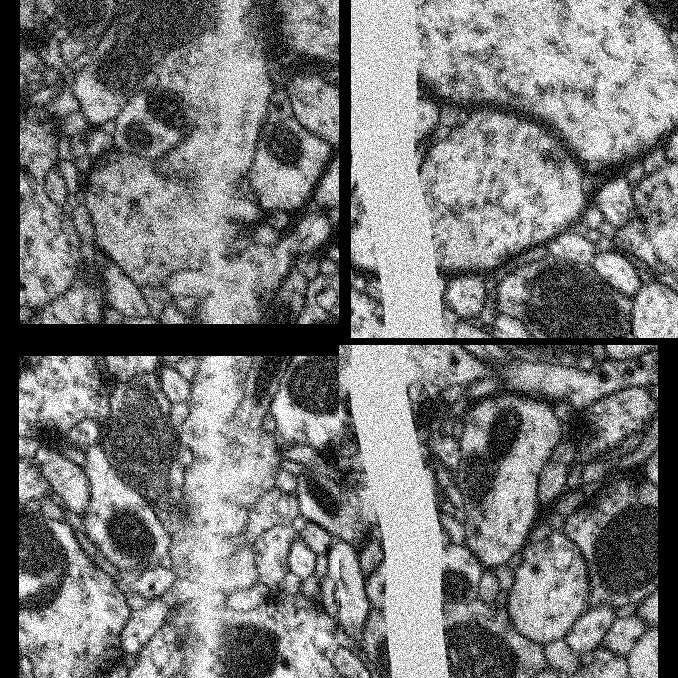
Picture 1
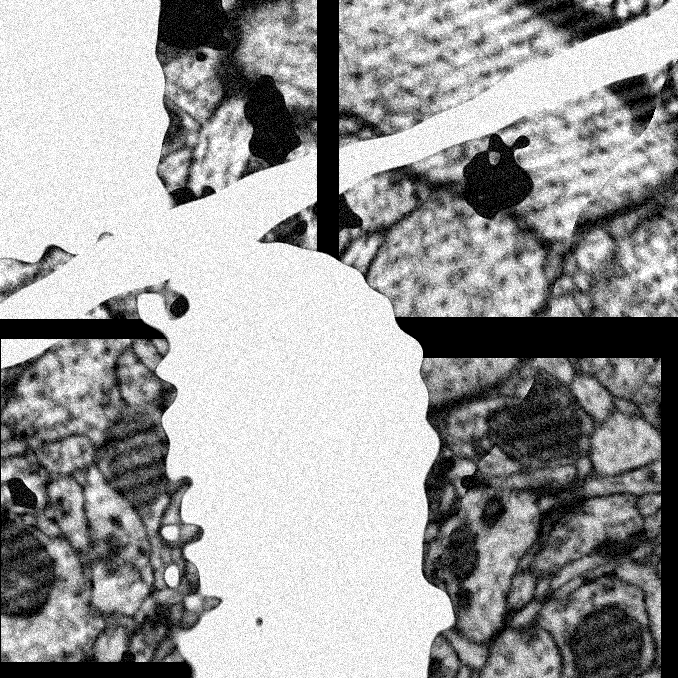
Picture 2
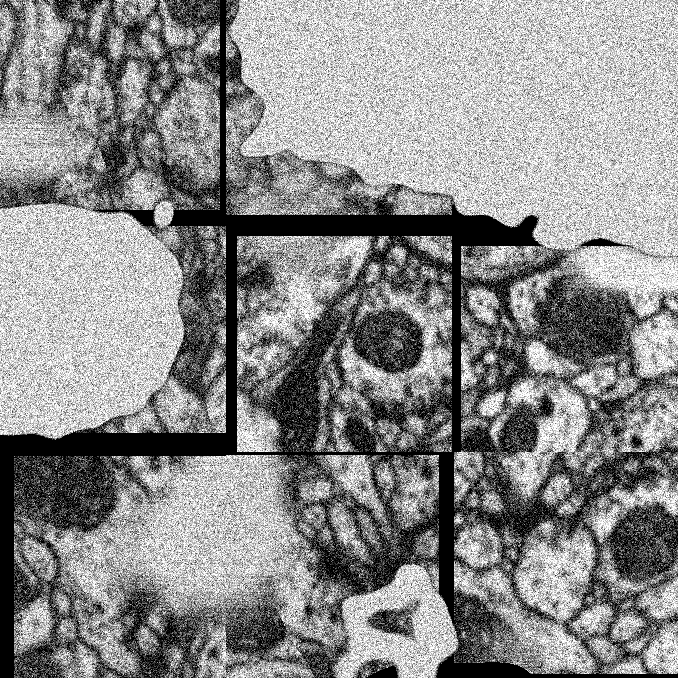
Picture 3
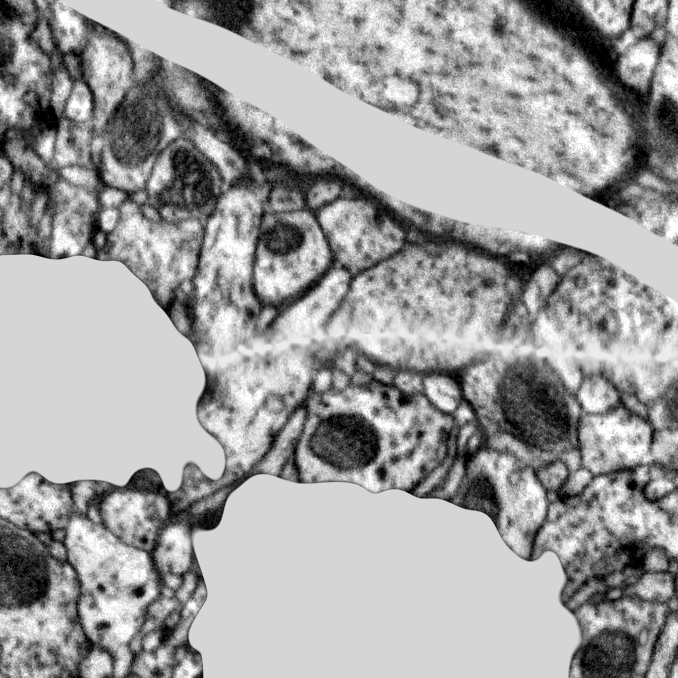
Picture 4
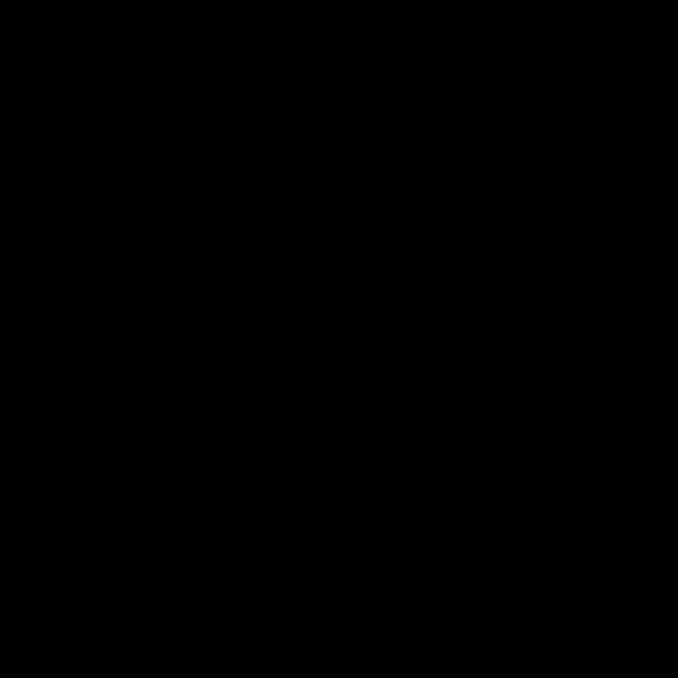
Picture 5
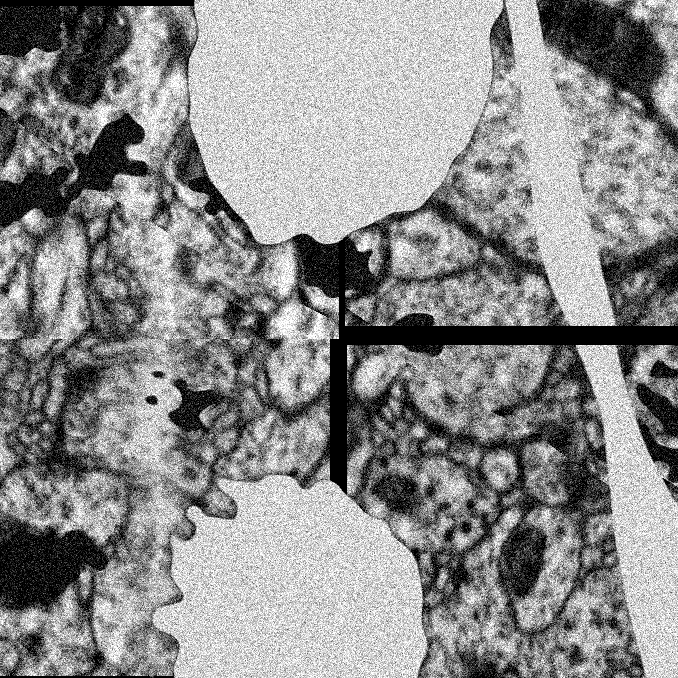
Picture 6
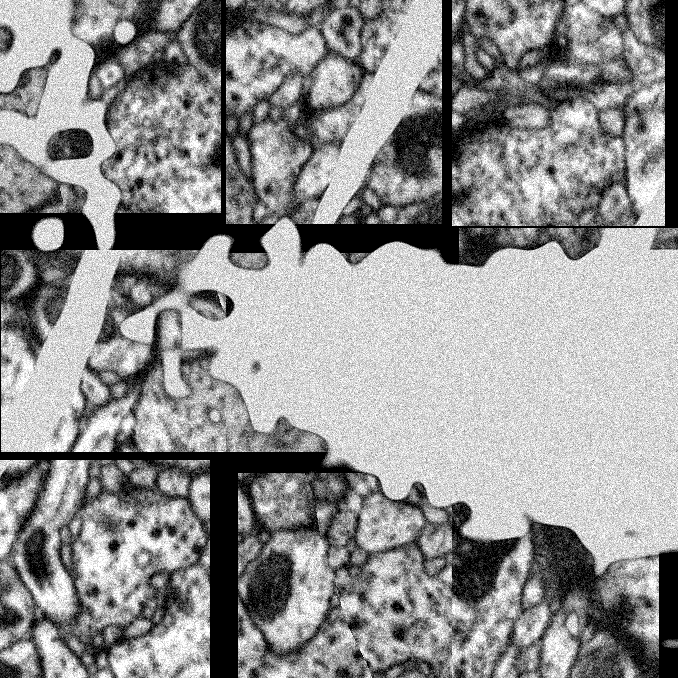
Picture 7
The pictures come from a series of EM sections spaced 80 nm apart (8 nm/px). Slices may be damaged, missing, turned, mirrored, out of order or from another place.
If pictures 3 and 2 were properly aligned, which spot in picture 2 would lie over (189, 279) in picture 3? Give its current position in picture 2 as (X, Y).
(142, 412)

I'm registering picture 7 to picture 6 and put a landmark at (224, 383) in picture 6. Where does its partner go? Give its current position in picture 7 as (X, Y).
(587, 172)

